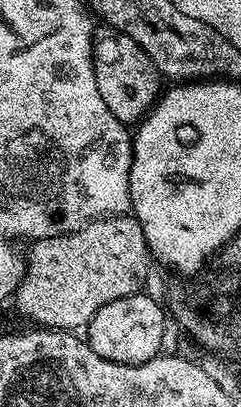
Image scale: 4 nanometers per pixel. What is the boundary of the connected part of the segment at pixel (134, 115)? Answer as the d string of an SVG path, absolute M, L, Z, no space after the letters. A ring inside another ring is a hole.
M102 26L96 32L93 40L93 69L95 71L95 85L99 87L99 97L103 97L103 105L115 113L117 120L126 125L136 125L149 114L153 104L157 102L163 90L163 76L157 66L127 37L127 33L119 33L113 27Z

